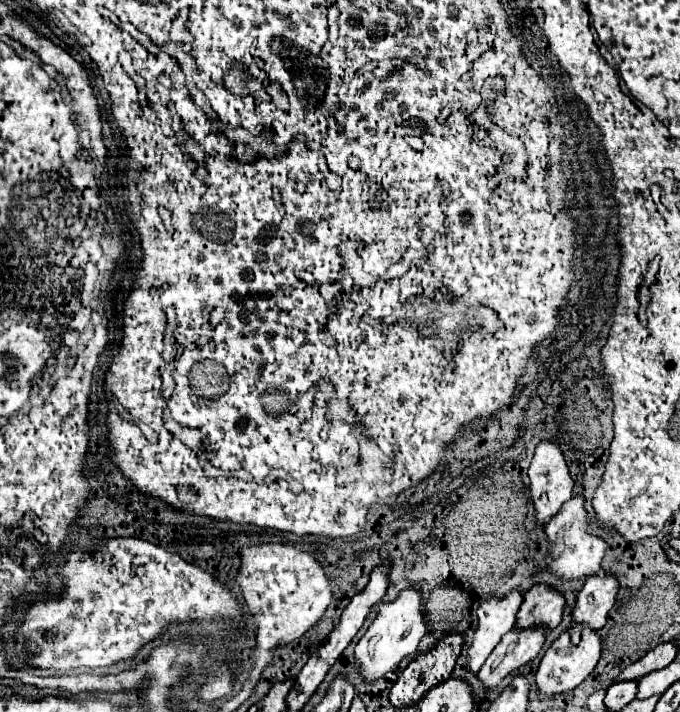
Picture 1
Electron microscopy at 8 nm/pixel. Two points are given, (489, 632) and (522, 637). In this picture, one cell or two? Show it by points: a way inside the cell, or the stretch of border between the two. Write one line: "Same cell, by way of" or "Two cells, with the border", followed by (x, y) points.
Two cells, with the border (477, 673), (483, 667), (491, 652), (497, 647), (497, 644), (503, 639), (503, 636), (511, 628), (515, 627)

